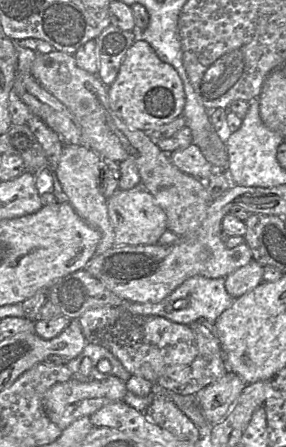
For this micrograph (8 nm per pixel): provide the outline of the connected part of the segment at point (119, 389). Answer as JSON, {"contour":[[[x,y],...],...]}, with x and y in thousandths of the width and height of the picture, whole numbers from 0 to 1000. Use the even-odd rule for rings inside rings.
{"contour":[[[406,841],[311,857],[248,848],[182,864],[157,884],[154,908],[171,937],[220,964],[262,940],[297,931],[311,933],[374,904],[427,897],[441,879],[441,855]]]}

